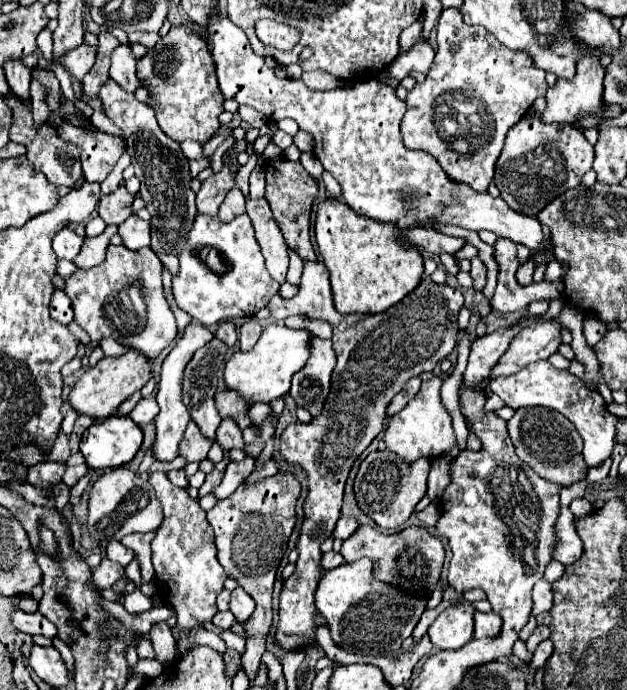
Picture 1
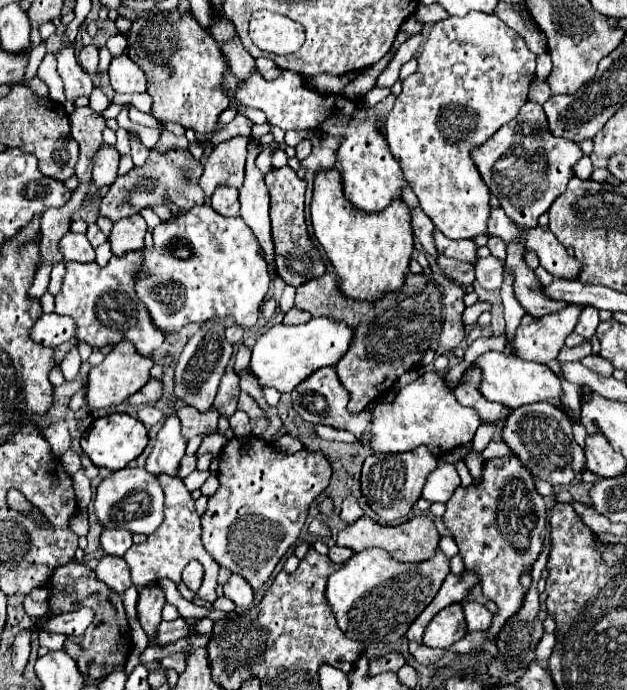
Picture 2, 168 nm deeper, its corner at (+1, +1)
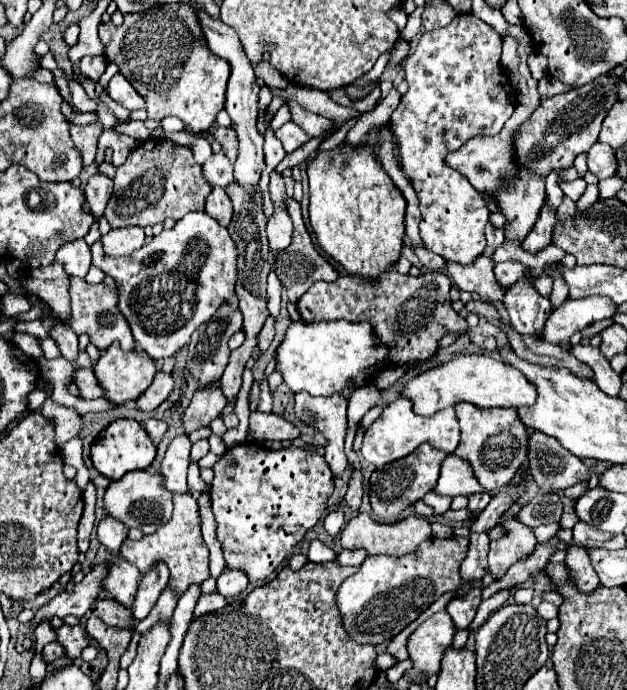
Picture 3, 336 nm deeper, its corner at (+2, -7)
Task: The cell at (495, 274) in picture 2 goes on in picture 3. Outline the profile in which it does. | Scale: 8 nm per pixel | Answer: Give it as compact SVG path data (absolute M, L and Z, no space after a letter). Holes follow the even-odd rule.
M501 262L495 264L495 278L499 282L501 288L511 286L511 282L515 282L515 278L519 278L519 274L523 274L523 270L527 270L521 262Z

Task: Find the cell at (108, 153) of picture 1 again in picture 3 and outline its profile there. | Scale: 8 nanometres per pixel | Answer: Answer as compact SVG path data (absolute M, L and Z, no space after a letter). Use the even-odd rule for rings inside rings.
M97 172L95 176L89 178L87 186L85 186L85 196L87 196L87 202L91 206L91 212L93 216L103 216L103 210L107 206L107 200L111 198L113 194L113 178Z

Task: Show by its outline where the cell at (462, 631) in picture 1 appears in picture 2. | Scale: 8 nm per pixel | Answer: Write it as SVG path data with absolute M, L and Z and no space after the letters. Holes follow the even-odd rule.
M450 604L440 610L424 630L422 644L430 648L448 648L466 634L466 622L460 604Z

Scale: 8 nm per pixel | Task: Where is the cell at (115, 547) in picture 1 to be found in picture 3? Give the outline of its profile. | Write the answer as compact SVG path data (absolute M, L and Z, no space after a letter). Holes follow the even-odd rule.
M105 516L101 522L99 522L99 528L97 528L97 538L99 542L113 554L119 554L123 542L127 540L127 532L129 528L123 526L121 522L113 522L111 516Z

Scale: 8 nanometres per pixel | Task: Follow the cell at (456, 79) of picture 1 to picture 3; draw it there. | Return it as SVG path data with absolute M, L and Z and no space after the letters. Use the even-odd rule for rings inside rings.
M457 14L445 28L425 32L415 52L405 60L405 74L409 90L401 96L399 106L391 114L389 130L395 134L401 170L409 178L419 196L421 208L421 238L425 248L459 264L473 262L485 250L485 226L489 222L489 208L485 198L463 178L457 170L445 166L445 156L459 150L467 140L475 136L495 136L503 124L511 118L517 106L517 92L513 90L503 66L501 66L503 38L487 22L473 14Z

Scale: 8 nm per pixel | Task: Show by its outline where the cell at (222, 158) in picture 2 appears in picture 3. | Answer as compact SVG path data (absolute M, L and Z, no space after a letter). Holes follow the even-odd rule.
M223 152L213 154L205 164L203 164L203 176L205 180L215 188L227 188L229 184L233 184L235 176L233 176L233 164L227 160L227 156Z

